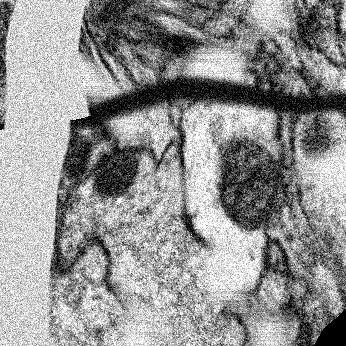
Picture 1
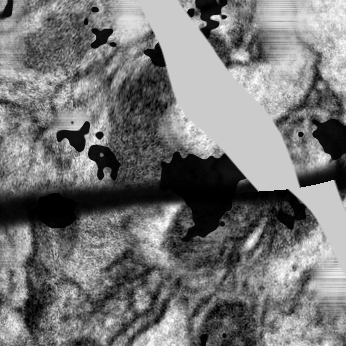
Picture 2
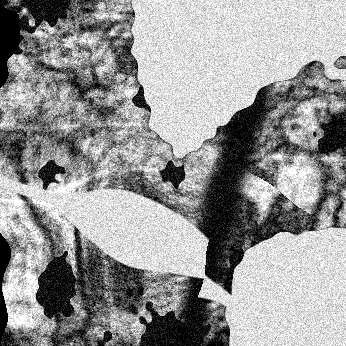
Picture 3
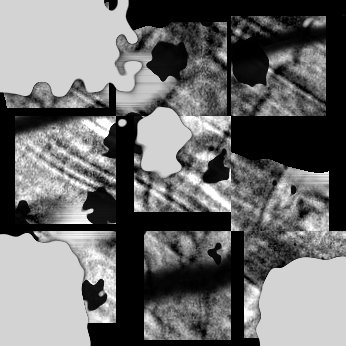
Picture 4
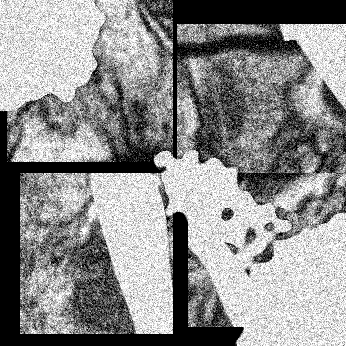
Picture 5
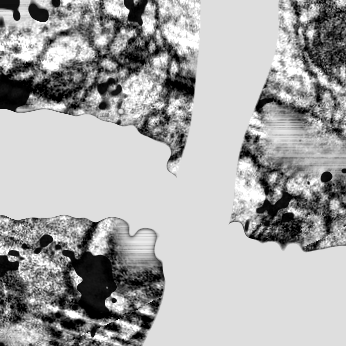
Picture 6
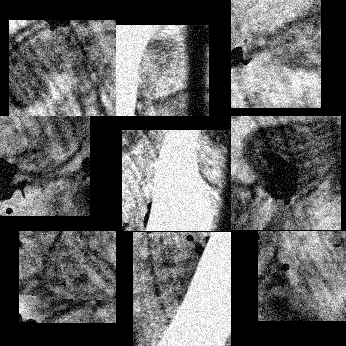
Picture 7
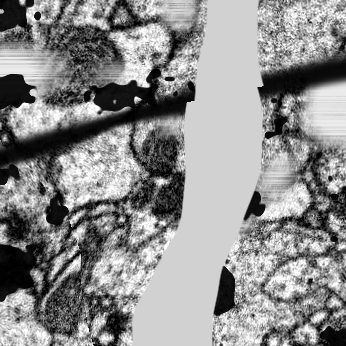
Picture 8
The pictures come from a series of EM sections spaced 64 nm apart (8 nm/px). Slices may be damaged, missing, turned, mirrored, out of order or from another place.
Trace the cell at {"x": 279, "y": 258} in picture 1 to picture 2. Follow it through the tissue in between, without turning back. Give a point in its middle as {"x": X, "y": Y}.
{"x": 157, "y": 277}

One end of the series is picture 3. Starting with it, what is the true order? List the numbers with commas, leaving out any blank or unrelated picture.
3, 2, 5, 6, 4, 7, 8, 1

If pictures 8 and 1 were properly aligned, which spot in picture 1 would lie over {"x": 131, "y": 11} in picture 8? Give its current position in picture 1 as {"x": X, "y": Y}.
{"x": 275, "y": 265}

